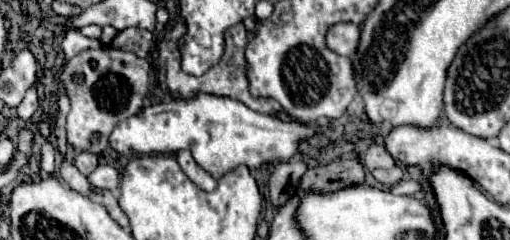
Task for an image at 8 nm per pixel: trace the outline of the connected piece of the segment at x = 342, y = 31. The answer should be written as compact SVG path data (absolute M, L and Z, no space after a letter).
M337 23L327 31L327 45L331 51L353 57L359 45L359 29L361 25L355 23Z

